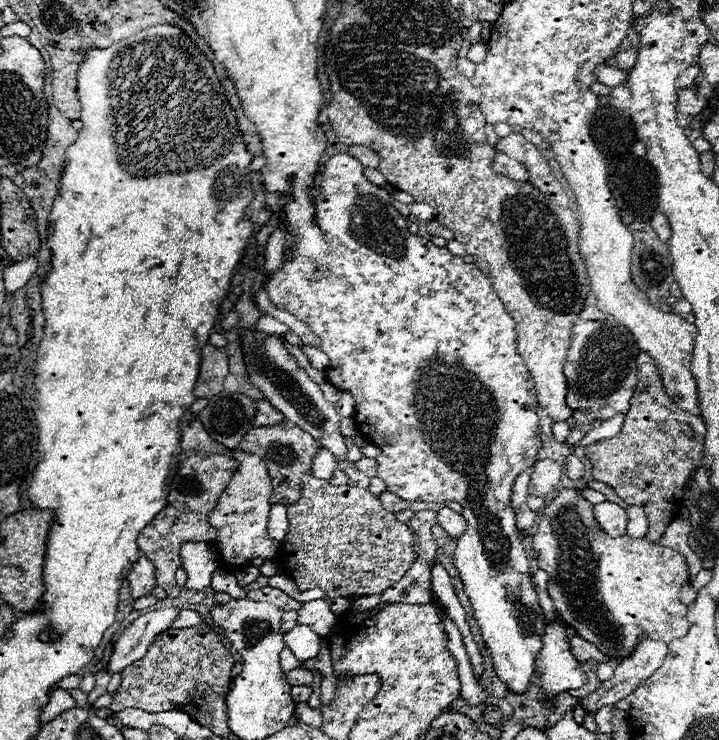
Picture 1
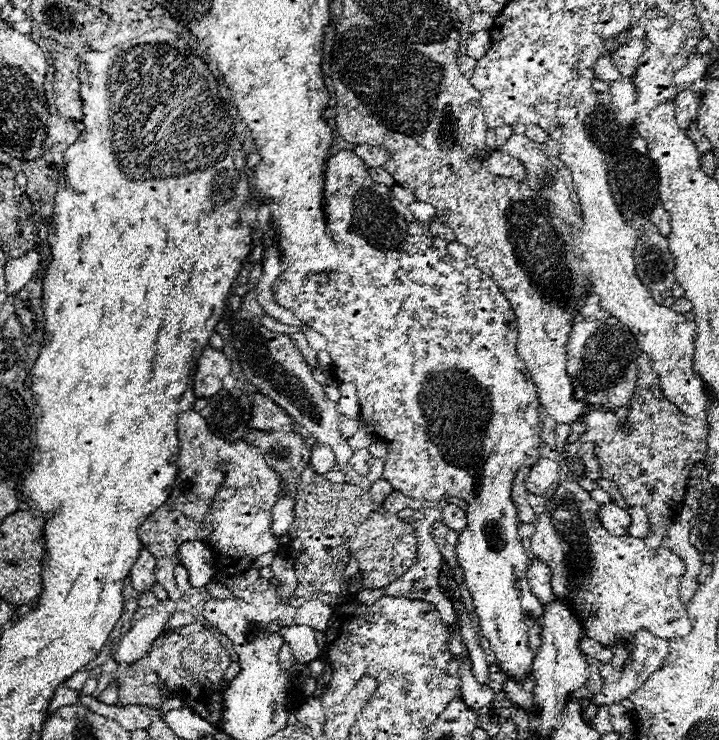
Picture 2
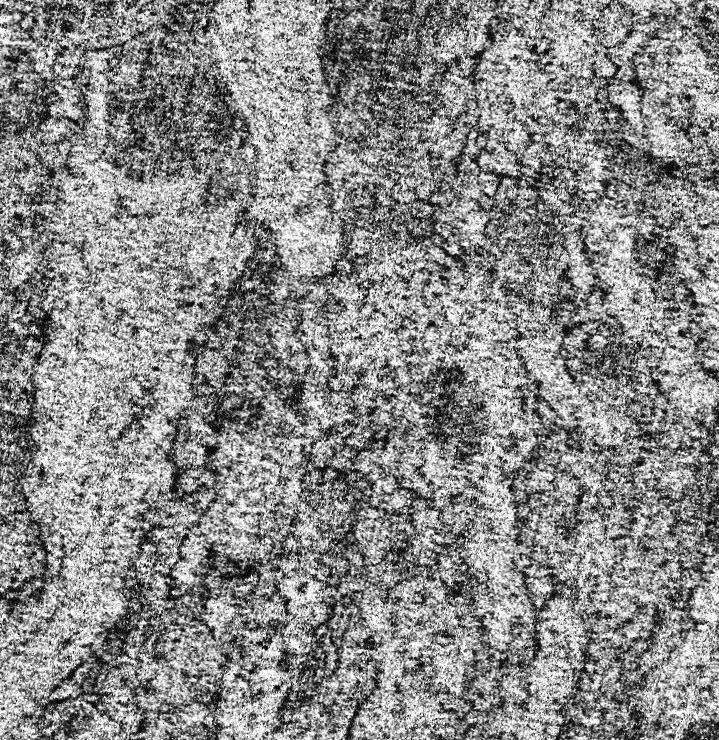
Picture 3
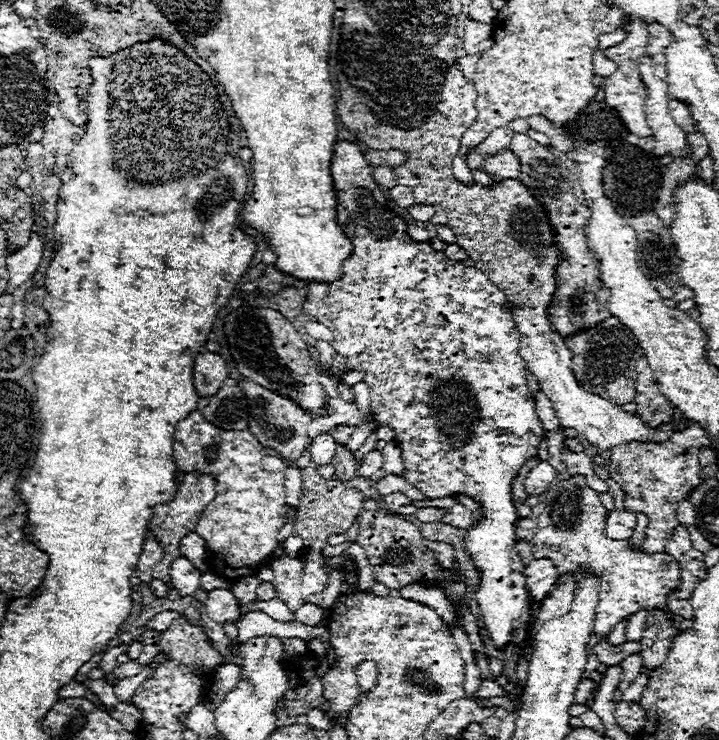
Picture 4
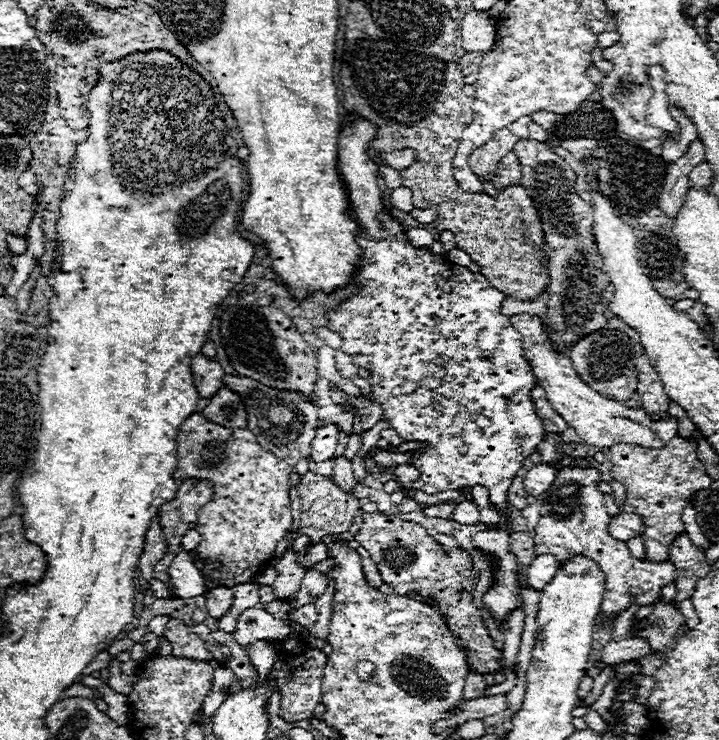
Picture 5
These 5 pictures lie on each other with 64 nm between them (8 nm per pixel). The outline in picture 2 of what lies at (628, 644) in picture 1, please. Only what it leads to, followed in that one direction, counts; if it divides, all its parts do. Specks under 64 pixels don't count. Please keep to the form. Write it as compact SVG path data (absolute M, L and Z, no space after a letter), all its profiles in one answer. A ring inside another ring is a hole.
M564 482L546 502L538 518L538 530L530 540L530 550L536 562L550 570L554 600L576 616L586 638L596 640L608 650L628 646L640 630L664 640L688 634L690 618L686 606L676 610L680 608L678 588L686 574L680 554L664 546L650 548L642 538L608 534L598 522L598 508L576 482Z

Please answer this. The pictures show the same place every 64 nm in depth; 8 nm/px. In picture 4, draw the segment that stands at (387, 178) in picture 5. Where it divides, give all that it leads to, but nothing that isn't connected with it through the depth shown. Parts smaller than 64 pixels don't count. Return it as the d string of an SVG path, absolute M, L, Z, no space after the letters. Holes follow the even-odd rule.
M376 166L376 168L374 168L374 178L376 178L378 184L388 186L388 188L394 188L394 186L398 184L392 168L388 168L388 166Z

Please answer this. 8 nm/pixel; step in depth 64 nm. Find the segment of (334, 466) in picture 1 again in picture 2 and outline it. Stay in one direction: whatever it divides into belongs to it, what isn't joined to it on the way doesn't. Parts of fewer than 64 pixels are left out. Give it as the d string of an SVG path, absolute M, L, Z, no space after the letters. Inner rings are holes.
M316 444L312 450L312 458L310 458L310 468L316 470L320 476L328 474L330 470L336 468L336 460L334 460L334 452L324 446L324 444Z

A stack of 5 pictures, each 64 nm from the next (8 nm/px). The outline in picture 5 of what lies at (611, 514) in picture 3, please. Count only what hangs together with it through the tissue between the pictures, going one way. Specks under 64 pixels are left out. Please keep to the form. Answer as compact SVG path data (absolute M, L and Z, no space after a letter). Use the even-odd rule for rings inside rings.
M620 512L620 514L612 516L610 526L608 526L608 534L614 536L616 540L624 540L624 542L634 538L642 530L644 530L644 526L640 524L640 516L628 514L628 512Z

